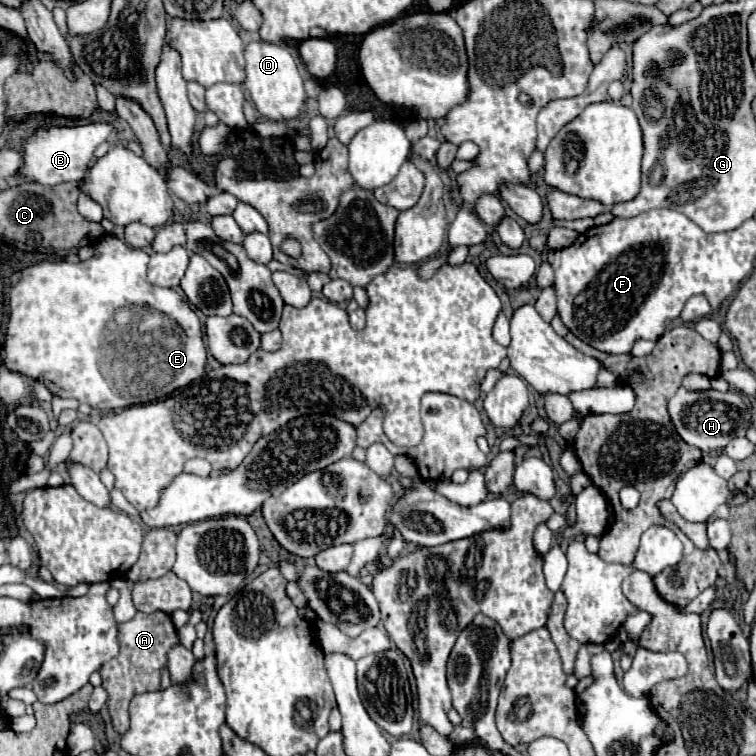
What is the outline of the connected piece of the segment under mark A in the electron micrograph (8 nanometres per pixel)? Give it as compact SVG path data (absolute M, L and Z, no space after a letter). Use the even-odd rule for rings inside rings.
M137 613L131 621L119 623L119 645L121 651L115 659L107 661L99 673L103 677L103 687L109 693L109 715L113 721L113 729L123 737L129 731L129 701L137 693L145 691L159 691L161 683L161 669L167 667L167 653L179 645L177 629L167 613Z

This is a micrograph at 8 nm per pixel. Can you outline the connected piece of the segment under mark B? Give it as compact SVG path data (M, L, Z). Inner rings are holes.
M81 123L77 127L41 127L35 137L29 139L23 147L25 167L19 173L21 181L37 181L43 185L59 183L79 183L85 177L85 167L91 161L91 155L97 145L101 145L113 125L111 123Z

